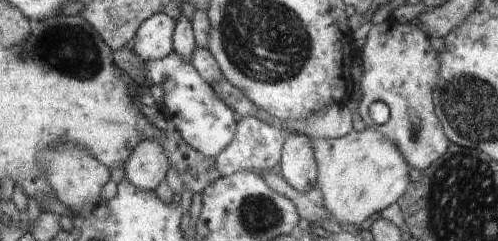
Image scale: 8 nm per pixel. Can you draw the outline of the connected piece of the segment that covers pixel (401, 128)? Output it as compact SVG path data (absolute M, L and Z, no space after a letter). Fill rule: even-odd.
M405 25L405 29L395 28L378 39L367 39L359 54L363 63L363 99L359 103L359 114L366 127L391 139L404 152L409 167L421 171L427 169L449 147L449 141L443 135L443 127L435 116L433 106L432 91L441 55L434 51L429 36L421 27L409 29L409 25ZM375 101L382 101L389 107L389 121L383 125L377 125L370 117L369 105Z

